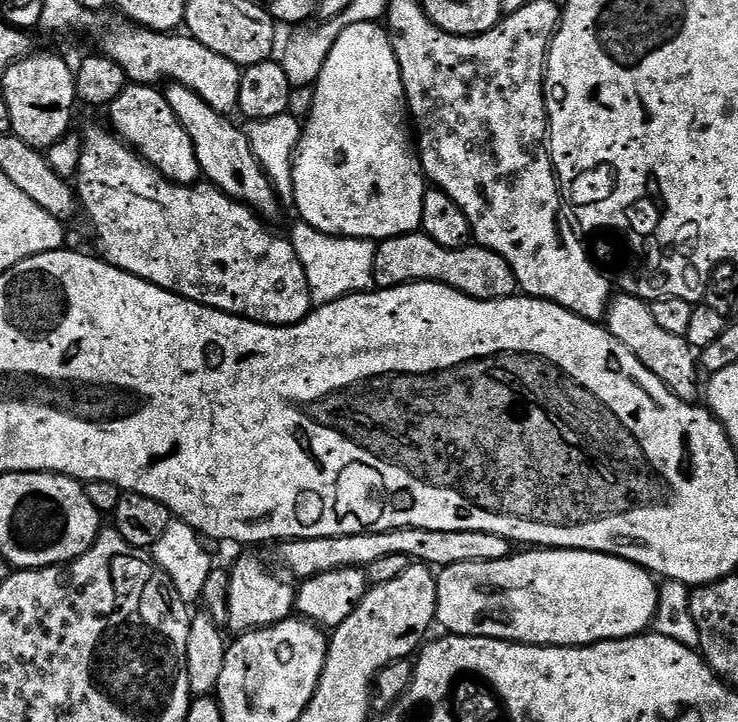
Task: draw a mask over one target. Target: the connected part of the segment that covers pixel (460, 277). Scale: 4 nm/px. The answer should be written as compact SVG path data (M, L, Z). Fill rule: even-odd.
M422 230L379 241L374 258L374 278L377 289L421 282L445 284L475 300L509 300L518 292L514 270L510 270L506 258L502 258L497 252L479 246L438 246L438 242L434 242L434 238L430 238Z

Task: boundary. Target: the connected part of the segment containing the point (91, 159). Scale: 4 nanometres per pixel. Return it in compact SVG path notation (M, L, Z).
M96 124L93 128L83 129L82 139L82 162L78 166L74 177L74 187L76 189L76 199L79 207L88 215L88 220L92 223L92 232L96 235L96 248L99 259L105 260L107 264L114 265L115 268L126 270L162 290L170 290L174 294L184 296L187 300L198 302L207 308L213 308L219 312L228 312L232 316L241 316L243 320L253 320L259 324L274 324L283 326L285 324L297 324L300 320L308 317L313 311L314 305L310 286L306 282L306 270L302 270L302 262L298 262L298 254L294 254L294 246L291 239L275 236L267 228L265 221L257 216L247 204L241 200L233 200L232 197L220 191L219 188L208 182L197 182L195 184L176 184L173 180L168 180L154 166L147 163L140 156L136 149L124 143L111 127Z

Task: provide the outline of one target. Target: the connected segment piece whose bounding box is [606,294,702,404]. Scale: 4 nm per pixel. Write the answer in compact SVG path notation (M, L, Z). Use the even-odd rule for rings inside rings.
M627 294L617 295L608 305L606 327L610 335L618 338L618 342L622 342L622 346L626 346L626 350L630 350L630 354L634 354L634 358L638 358L638 362L642 362L642 366L646 366L646 370L657 376L678 398L688 404L695 404L701 399L702 384L696 381L697 353L684 337L670 334L658 326L648 300Z

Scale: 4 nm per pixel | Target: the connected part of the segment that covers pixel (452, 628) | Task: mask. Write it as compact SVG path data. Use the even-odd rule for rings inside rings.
M524 550L521 552L524 552L521 556L519 554L513 554L505 558L505 560L499 560L498 562L462 562L449 568L439 569L436 578L436 619L439 627L444 627L443 631L453 636L485 636L491 640L511 640L514 644L539 644L541 646L551 646L554 648L580 648L583 644L597 644L603 640L621 640L627 636L639 636L647 633L650 625L655 621L656 607L658 606L660 594L657 581L654 579L653 573L649 572L648 569L642 568L638 564L632 564L628 560L623 560L620 556L608 556L604 552L581 552L579 550Z

